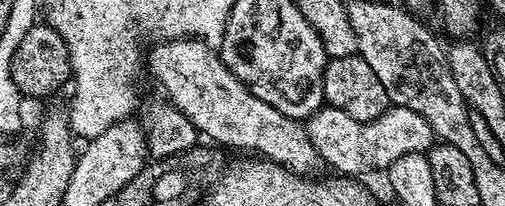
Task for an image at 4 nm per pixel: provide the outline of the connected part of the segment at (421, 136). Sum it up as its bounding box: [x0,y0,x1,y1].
[305,106,433,178]

